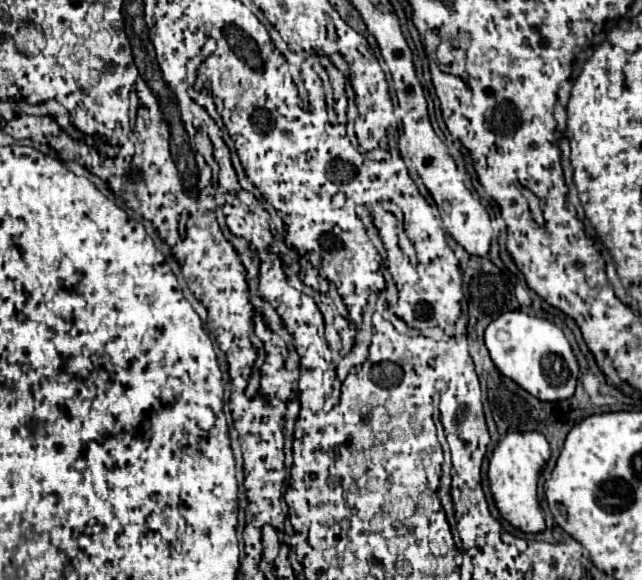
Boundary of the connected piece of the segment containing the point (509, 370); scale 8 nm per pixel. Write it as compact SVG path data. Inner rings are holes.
M504 312L488 324L484 344L494 366L534 398L542 402L556 402L574 394L578 382L578 362L564 332L548 320L532 318L522 312Z

